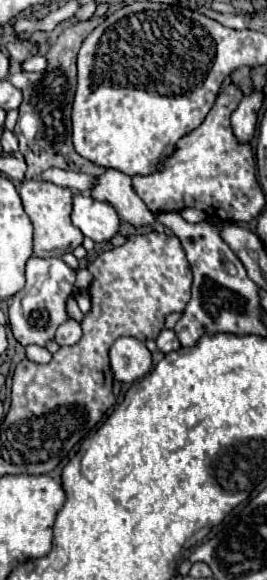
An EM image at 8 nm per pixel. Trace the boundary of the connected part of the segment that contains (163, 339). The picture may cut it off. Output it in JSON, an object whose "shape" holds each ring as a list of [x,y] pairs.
{"shape":[[[163,329],[157,337],[157,347],[159,347],[159,351],[167,353],[167,351],[177,351],[181,347],[181,343],[173,329]]]}

